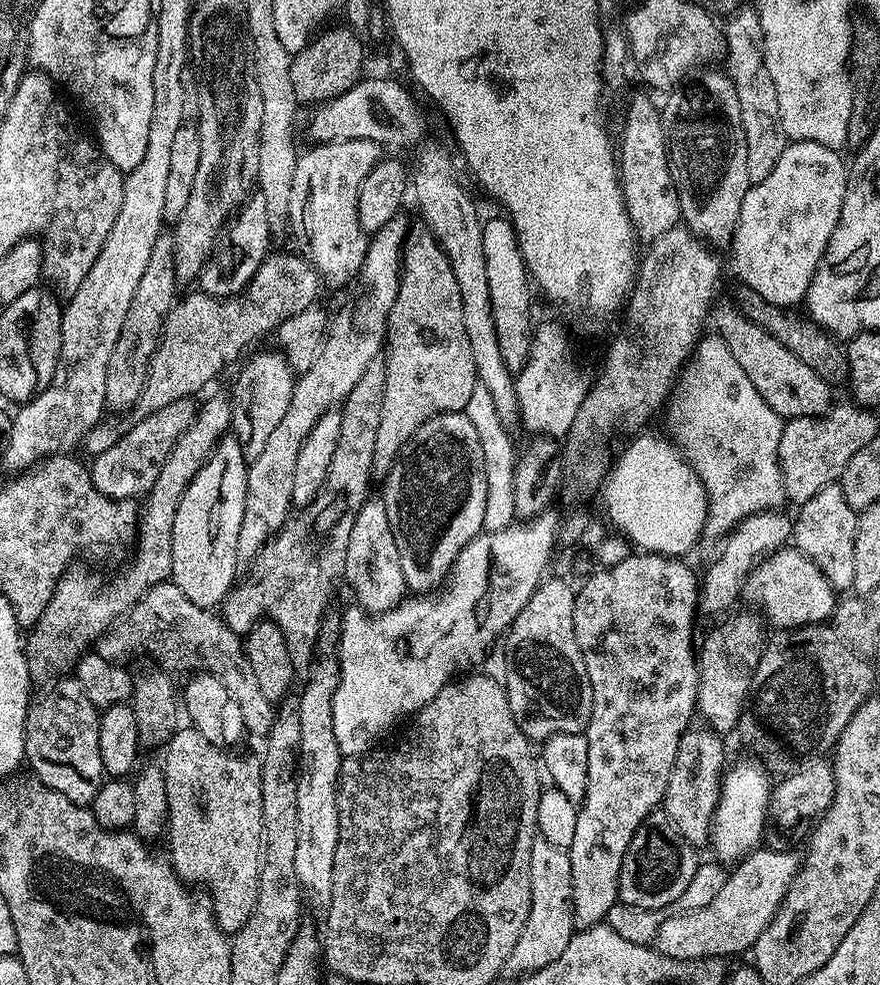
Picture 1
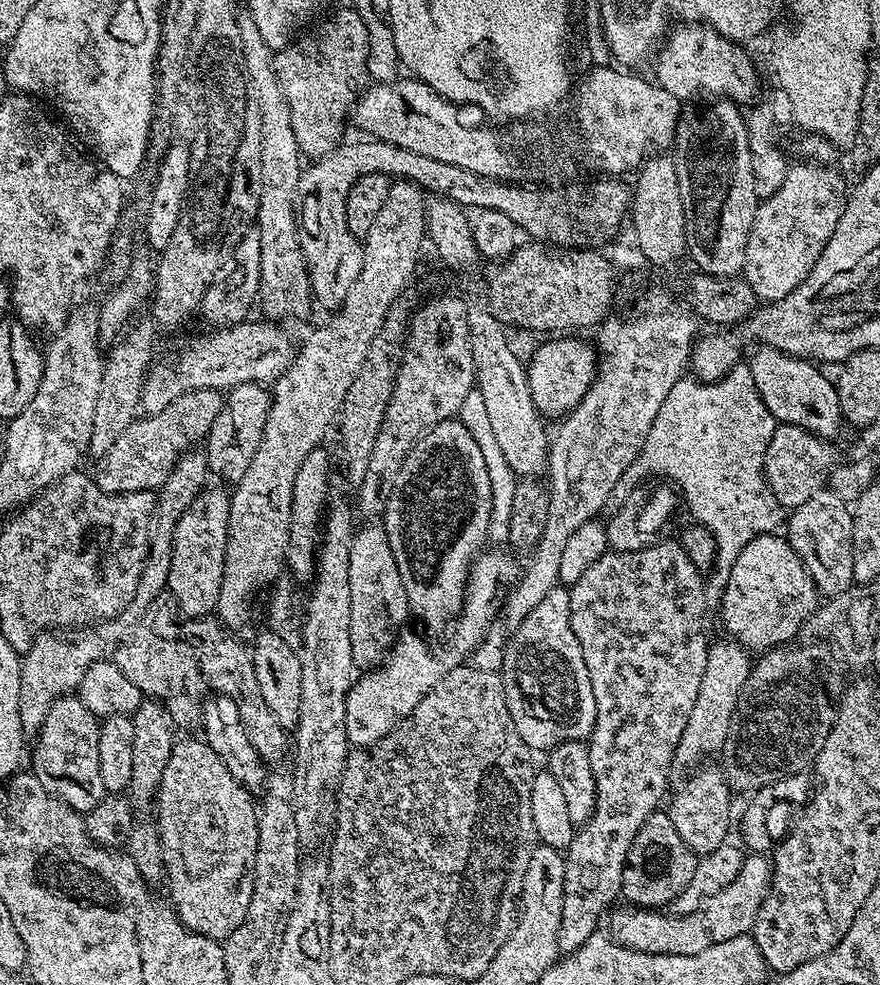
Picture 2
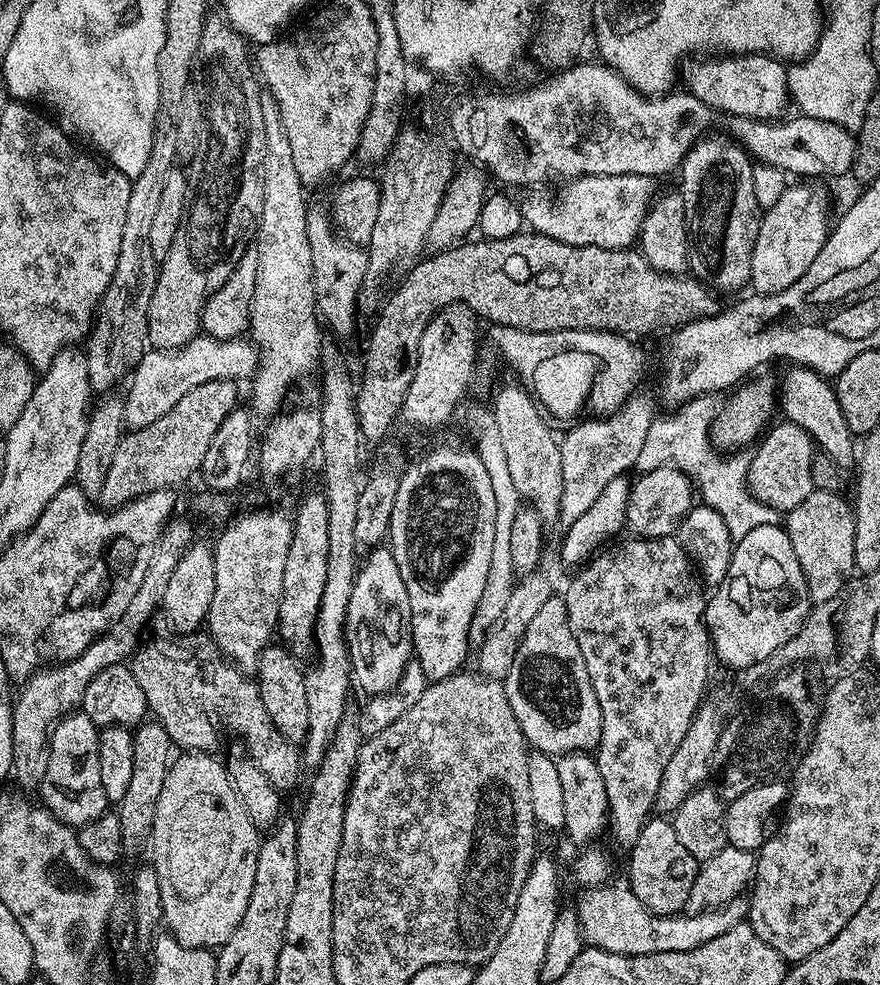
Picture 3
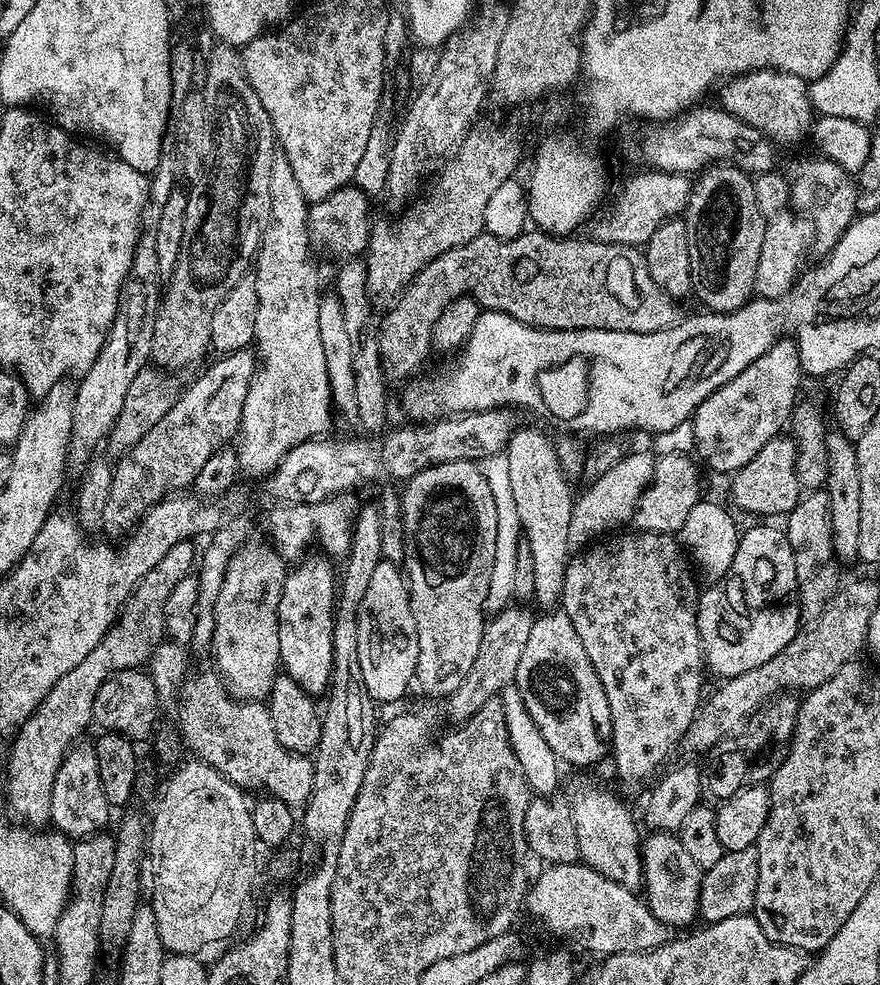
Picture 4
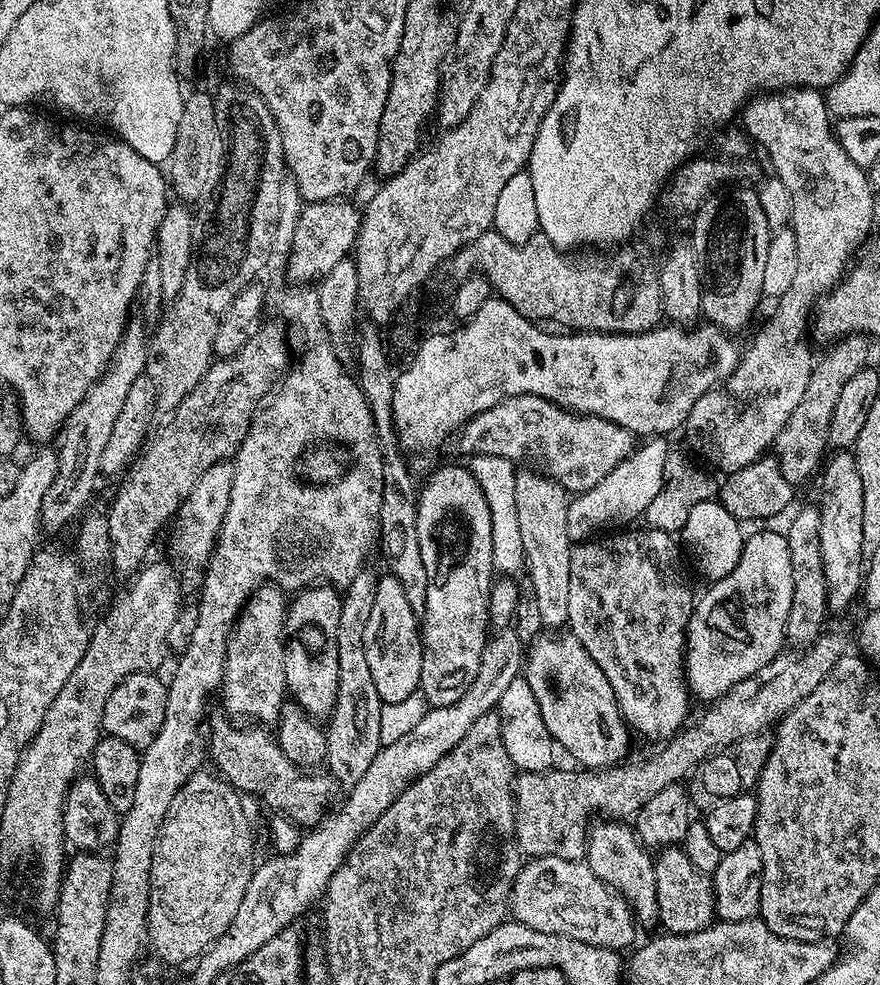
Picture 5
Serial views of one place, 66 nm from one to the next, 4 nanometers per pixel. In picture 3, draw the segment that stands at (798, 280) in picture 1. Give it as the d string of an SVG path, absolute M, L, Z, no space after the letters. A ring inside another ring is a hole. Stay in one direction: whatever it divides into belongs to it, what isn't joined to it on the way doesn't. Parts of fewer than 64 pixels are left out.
M796 182L788 186L774 206L761 215L754 254L750 258L750 288L761 296L773 296L798 282L810 262L818 258L818 250L826 242L830 231L828 196L816 182Z

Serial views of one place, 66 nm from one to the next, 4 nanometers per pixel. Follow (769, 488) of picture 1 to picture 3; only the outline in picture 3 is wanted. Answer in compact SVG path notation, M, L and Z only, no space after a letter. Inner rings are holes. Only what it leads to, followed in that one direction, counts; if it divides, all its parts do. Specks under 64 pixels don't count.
M696 396L669 411L672 412L669 416L657 415L646 433L646 442L642 442L635 471L646 473L667 464L684 471L692 480L702 503L722 514L726 530L730 530L733 541L738 541L758 526L777 523L778 514L769 504L758 502L748 488L751 455L744 450L732 450L725 454L712 444L712 419L718 411L717 401L714 401L712 396Z

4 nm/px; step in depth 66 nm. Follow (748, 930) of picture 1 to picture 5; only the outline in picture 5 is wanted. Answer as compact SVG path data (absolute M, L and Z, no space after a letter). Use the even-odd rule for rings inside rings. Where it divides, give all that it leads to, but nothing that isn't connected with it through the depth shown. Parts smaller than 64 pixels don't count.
M538 856L529 859L521 867L518 878L512 887L510 912L517 922L530 926L534 930L542 930L546 934L562 934L574 938L578 942L586 942L590 946L625 950L624 948L631 949L637 943L638 925L632 914L632 907L613 888L606 887L589 870L587 863L578 860L554 858L553 856Z

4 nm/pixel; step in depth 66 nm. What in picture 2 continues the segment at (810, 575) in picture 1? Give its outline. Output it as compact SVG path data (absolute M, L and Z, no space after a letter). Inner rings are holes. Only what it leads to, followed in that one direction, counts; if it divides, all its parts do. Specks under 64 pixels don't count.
M780 534L756 536L738 554L730 574L723 581L724 597L720 600L720 616L724 619L724 628L731 639L737 640L749 650L767 650L778 648L782 644L795 641L804 623L813 619L818 607L816 586L804 563L796 551L788 545L787 539Z

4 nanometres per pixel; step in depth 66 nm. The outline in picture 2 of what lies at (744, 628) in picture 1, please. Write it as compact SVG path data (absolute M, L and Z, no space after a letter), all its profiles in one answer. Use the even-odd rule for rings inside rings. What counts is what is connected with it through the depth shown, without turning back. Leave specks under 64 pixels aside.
M723 638L709 643L706 654L706 670L702 670L702 686L698 686L698 698L694 698L694 710L690 710L690 718L686 718L686 730L682 730L682 738L678 742L678 750L674 750L673 769L678 773L691 773L701 767L711 752L719 753L724 747L726 738L732 732L736 718L738 698L742 694L742 686L746 686L749 676L754 671L754 660L749 649L737 640Z

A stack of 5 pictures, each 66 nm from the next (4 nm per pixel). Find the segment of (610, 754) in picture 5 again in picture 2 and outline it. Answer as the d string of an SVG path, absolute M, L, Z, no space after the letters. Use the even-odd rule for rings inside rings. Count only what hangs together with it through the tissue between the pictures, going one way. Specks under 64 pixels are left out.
M557 586L550 590L550 594L546 594L546 598L542 598L542 602L538 602L538 606L534 606L534 610L530 610L530 614L526 614L526 618L522 618L522 622L515 625L514 631L510 639L507 641L507 647L504 649L502 675L504 678L504 693L506 694L506 706L510 710L510 718L514 718L514 726L518 730L518 734L522 734L522 742L526 742L526 746L533 750L551 750L557 748L562 742L567 740L587 741L594 730L594 722L596 721L596 703L594 702L594 690L590 686L590 678L586 670L586 658L582 658L582 646L578 642L578 638L574 638L574 630L570 626L570 591L567 587Z

